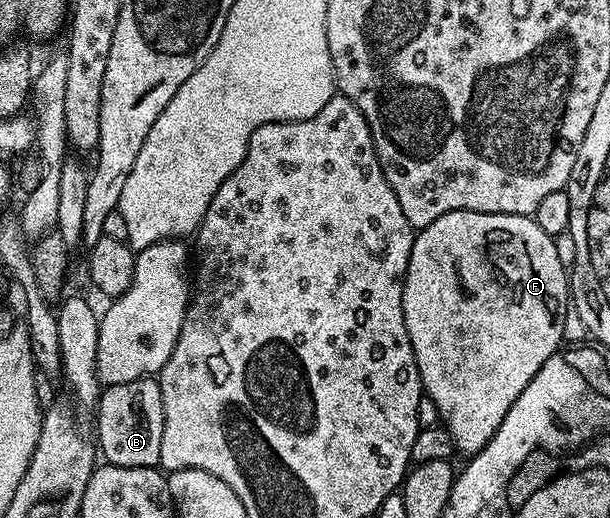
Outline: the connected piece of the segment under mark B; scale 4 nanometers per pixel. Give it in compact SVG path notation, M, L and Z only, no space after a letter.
M144 377L135 379L131 383L106 385L101 390L101 398L97 400L95 412L97 412L95 441L99 446L100 456L102 453L108 464L119 467L147 467L148 469L160 466L159 443L163 443L163 395L160 380Z

